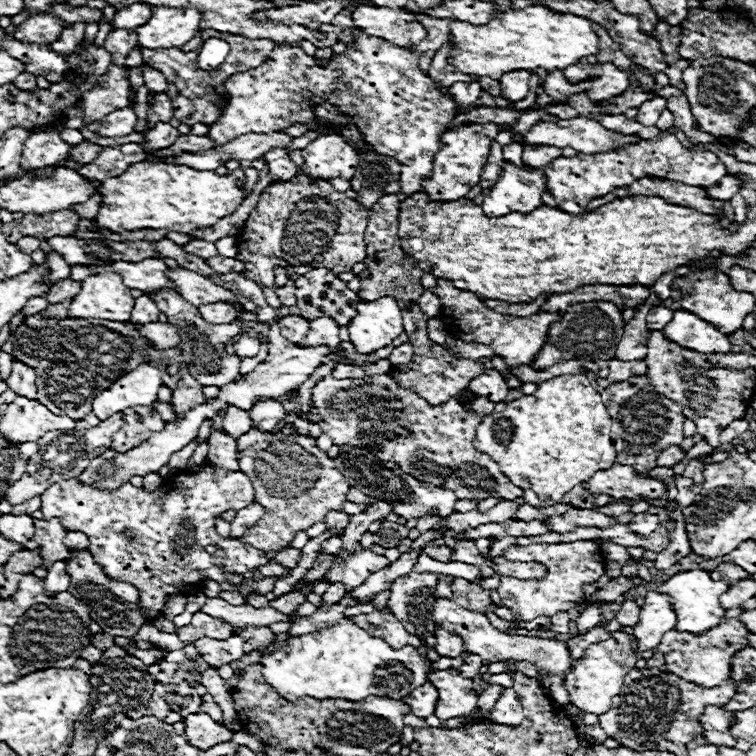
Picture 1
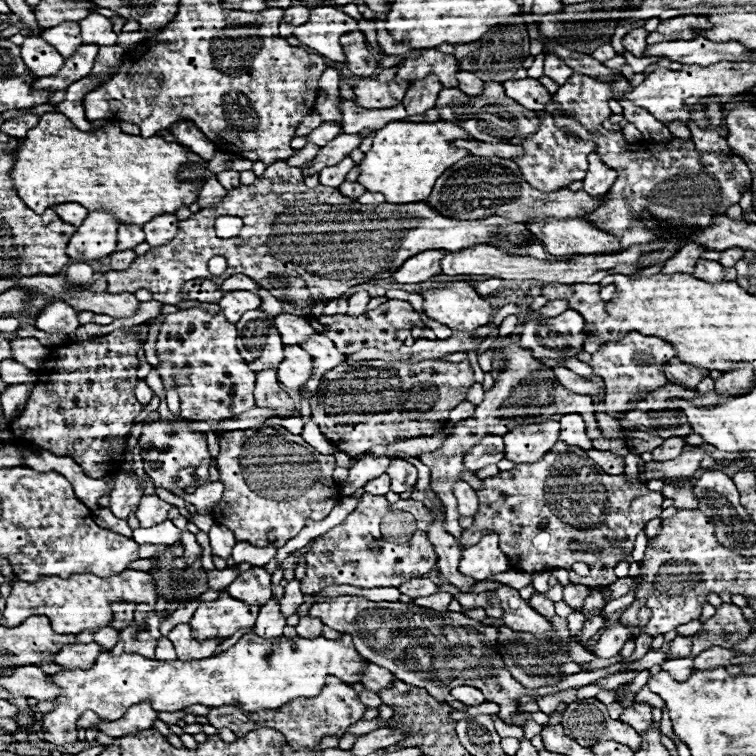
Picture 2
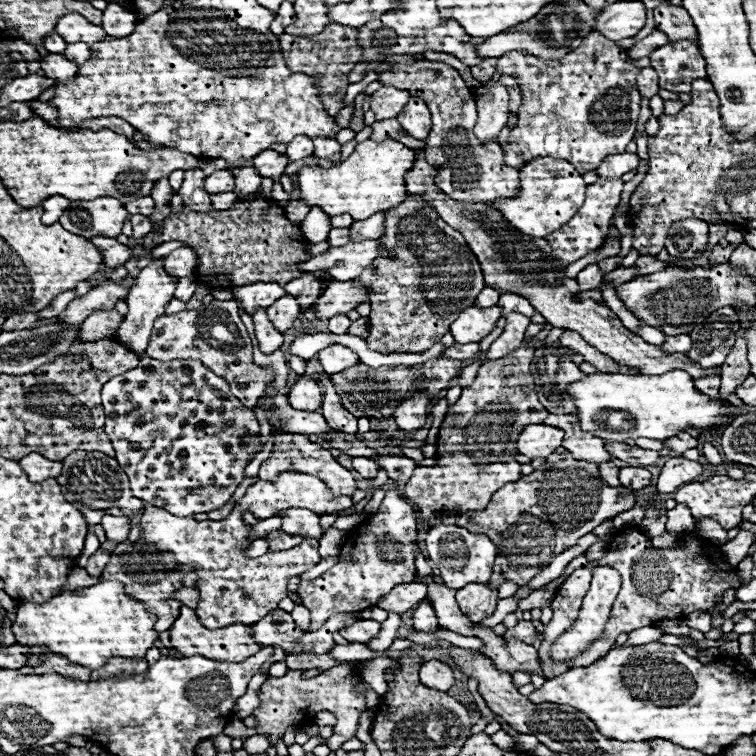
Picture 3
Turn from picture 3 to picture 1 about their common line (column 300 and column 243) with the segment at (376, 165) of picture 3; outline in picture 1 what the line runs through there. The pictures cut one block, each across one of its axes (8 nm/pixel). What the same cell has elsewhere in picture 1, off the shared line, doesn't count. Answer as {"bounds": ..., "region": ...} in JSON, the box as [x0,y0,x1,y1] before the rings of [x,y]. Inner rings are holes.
{"bounds":[98,162,246,234],"region":[[[136,162],[126,170],[126,174],[120,174],[118,178],[108,178],[104,182],[102,190],[102,210],[98,212],[98,226],[108,228],[112,232],[124,232],[124,230],[140,230],[140,228],[164,228],[170,232],[182,232],[190,234],[196,228],[212,226],[224,216],[230,216],[236,212],[236,208],[246,198],[246,174],[230,172],[230,174],[216,174],[212,170],[194,170],[188,166],[172,166],[172,164],[154,164],[154,162]],[[242,178],[242,188],[236,186],[236,182]]]}

